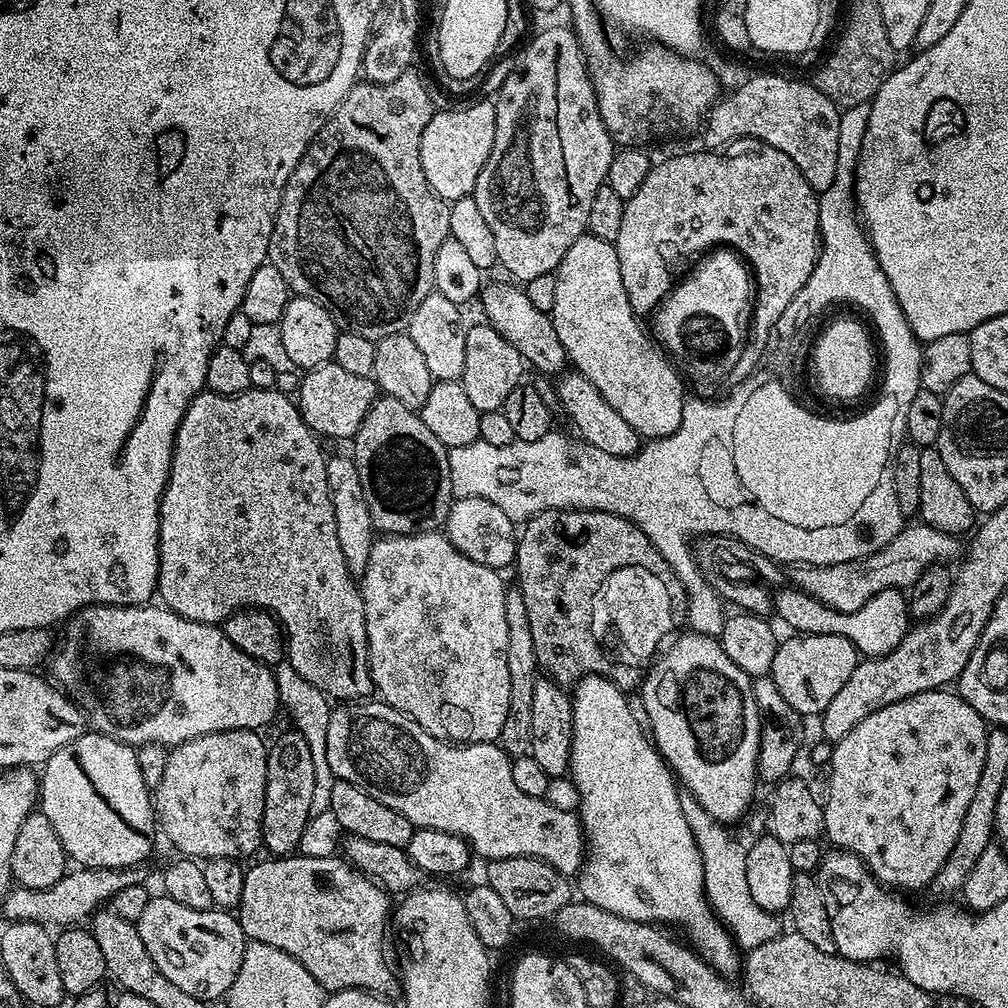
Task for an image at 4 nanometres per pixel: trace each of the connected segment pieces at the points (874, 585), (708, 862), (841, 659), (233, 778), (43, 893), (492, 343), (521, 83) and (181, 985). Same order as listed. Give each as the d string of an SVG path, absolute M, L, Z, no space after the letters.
M914 522L905 523L889 544L866 558L830 566L801 564L793 567L791 583L826 607L838 612L852 612L861 609L874 594L879 594L882 590L911 589L912 583L930 566L961 559L961 537L939 532L923 522L912 523Z
M693 798L682 799L682 814L686 814L686 823L690 825L698 842L698 850L702 854L704 893L708 896L708 905L716 913L716 919L732 933L737 949L747 950L762 946L762 942L770 942L770 938L781 935L781 917L758 906L751 896L749 883L746 882L745 845L740 845L730 833L723 832L725 829L722 824Z
M836 634L789 635L789 640L781 639L776 646L774 666L771 670L774 686L778 686L782 698L794 706L801 717L819 717L830 706L834 694L842 690L842 685L850 674L854 674L858 663L858 653L850 638Z
M250 728L222 730L202 734L193 740L175 745L169 751L164 781L154 792L154 815L159 831L177 848L184 858L205 861L214 858L234 858L252 856L261 851L262 818L266 802L266 782L268 781L269 745L259 731Z
M76 866L65 871L63 878L54 882L54 886L50 886L46 890L13 887L2 900L5 921L13 924L34 922L45 926L53 926L52 924L60 924L59 926L83 925L97 909L107 905L114 894L118 894L118 890L126 890L126 886L144 884L146 880L144 870L140 866L135 868L85 868Z
M479 322L480 324L471 325L466 334L466 366L462 370L460 380L463 383L470 403L481 412L498 412L501 411L506 402L507 395L510 394L515 387L522 383L524 368L526 369L526 361L521 356L513 344L506 342L506 338L502 338L502 334L498 334L498 330L494 330L491 324L487 322Z
M568 26L544 28L532 41L530 40L519 49L521 52L520 57L516 60L516 65L509 70L508 77L501 82L500 93L494 96L496 105L494 146L490 150L490 158L486 158L486 166L482 166L482 174L478 174L478 182L472 191L472 197L478 202L490 230L494 233L494 246L498 249L499 267L501 269L504 267L513 276L509 277L516 282L527 282L530 278L538 278L541 274L555 273L562 258L566 258L566 250L570 250L570 246L574 246L574 242L578 242L578 238L588 232L590 205L594 194L598 194L598 190L608 179L614 151L614 141L600 117L596 92L592 89L592 77L588 74L588 65L584 62L584 54L580 50L580 43L576 40L576 33Z
M157 894L148 899L142 918L134 923L146 951L154 958L154 966L178 990L186 990L186 994L194 994L194 998L205 1002L227 997L234 978L238 978L246 947L242 926L231 911L190 910L190 906L174 902L174 898Z

